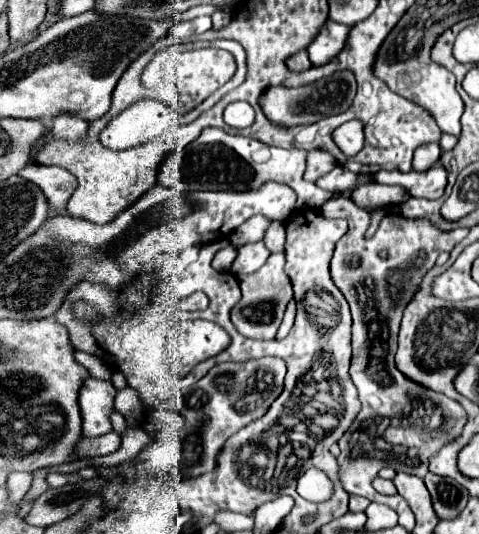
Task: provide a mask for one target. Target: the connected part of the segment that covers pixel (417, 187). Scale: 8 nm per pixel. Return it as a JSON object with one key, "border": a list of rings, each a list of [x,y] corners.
{"border":[[[433,165],[423,173],[417,173],[415,170],[407,173],[381,170],[373,175],[373,179],[385,185],[403,185],[403,189],[407,189],[411,197],[439,199],[447,185],[447,171],[443,169],[443,165]]]}

